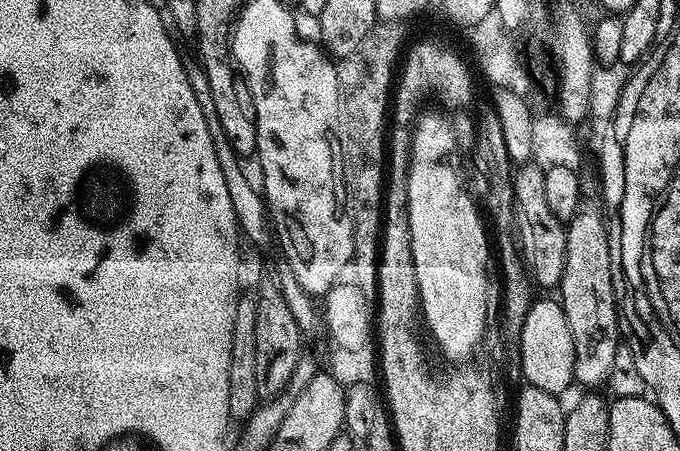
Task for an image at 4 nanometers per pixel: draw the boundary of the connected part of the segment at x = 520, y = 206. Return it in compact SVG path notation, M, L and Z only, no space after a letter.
M544 168L523 169L522 174L517 173L513 182L516 195L516 211L518 213L518 236L522 241L522 260L531 283L537 289L559 289L560 279L566 266L567 227L565 221L559 220L550 210L546 202L546 182L544 181Z

